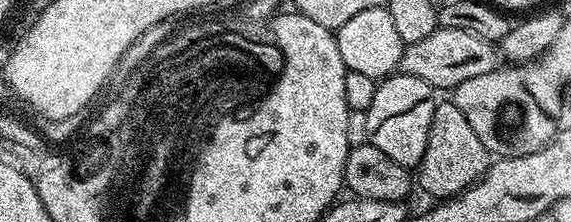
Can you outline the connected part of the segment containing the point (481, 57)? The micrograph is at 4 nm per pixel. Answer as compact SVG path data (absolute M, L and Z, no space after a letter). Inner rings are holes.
M439 25L438 29L424 36L424 40L416 40L403 49L400 70L403 74L424 80L435 91L452 92L464 84L464 80L472 80L472 76L484 76L484 72L499 69L498 58L499 47L476 36L474 31Z

